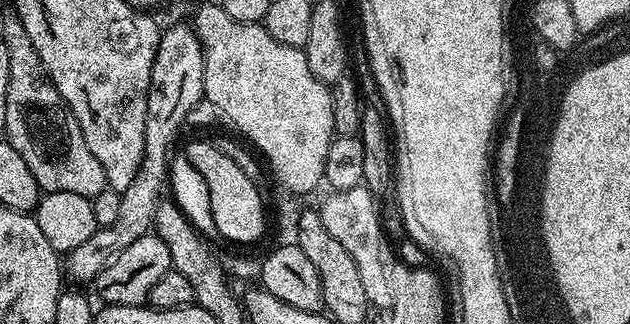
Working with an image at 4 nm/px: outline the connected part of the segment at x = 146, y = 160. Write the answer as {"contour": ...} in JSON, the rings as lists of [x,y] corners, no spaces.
{"contour":[[[176,23],[172,28],[165,30],[163,34],[161,34],[160,40],[158,41],[158,49],[156,50],[156,56],[154,57],[154,65],[152,66],[152,72],[150,73],[150,89],[148,90],[148,96],[146,97],[146,133],[144,134],[144,157],[142,159],[142,165],[138,169],[138,173],[134,177],[134,181],[130,185],[130,189],[126,189],[122,192],[120,196],[120,208],[118,209],[118,221],[114,221],[114,225],[110,225],[109,227],[102,227],[97,229],[94,233],[94,237],[90,237],[90,241],[85,241],[83,245],[78,245],[78,249],[74,249],[73,251],[67,252],[66,255],[66,275],[73,279],[73,284],[76,285],[84,285],[80,283],[88,283],[91,284],[99,275],[105,271],[106,268],[110,265],[110,261],[114,257],[118,257],[118,253],[122,253],[122,249],[126,249],[126,245],[134,245],[134,241],[138,241],[138,237],[142,237],[143,235],[149,234],[153,230],[155,221],[156,221],[156,210],[158,209],[158,205],[162,201],[162,193],[165,194],[166,184],[169,182],[169,162],[170,162],[170,152],[168,150],[172,147],[172,142],[176,139],[176,134],[180,131],[180,126],[185,126],[185,119],[187,114],[190,113],[192,109],[200,100],[204,99],[204,47],[200,43],[200,37],[196,34],[195,30],[191,26],[188,27],[184,23]]]}

